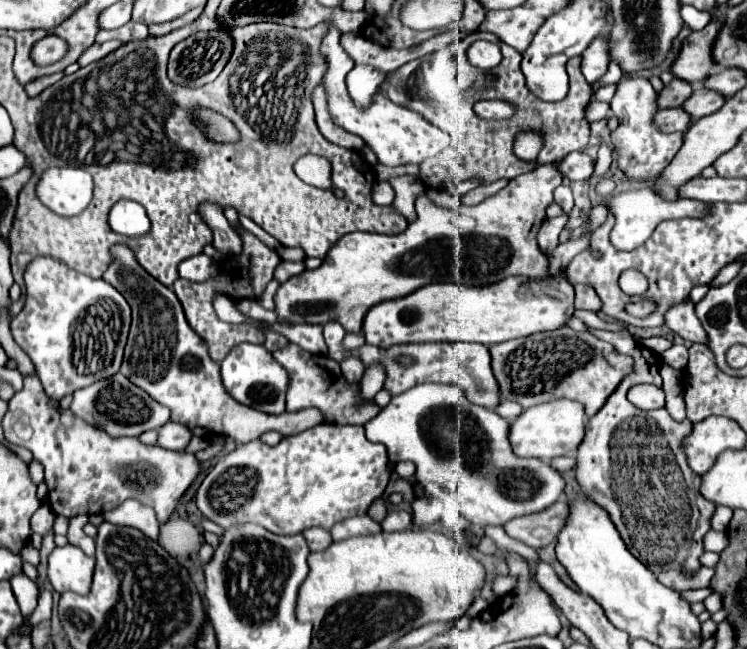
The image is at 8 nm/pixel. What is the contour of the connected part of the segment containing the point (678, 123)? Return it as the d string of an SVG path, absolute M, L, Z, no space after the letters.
M678 106L678 108L658 110L654 116L654 122L664 132L684 132L686 126L692 122L692 118L686 114L686 110L682 106Z

